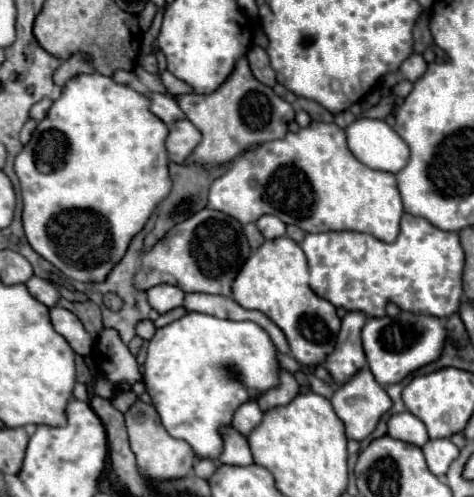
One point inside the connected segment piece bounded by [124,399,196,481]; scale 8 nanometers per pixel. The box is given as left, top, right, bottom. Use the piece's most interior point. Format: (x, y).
(159, 456)

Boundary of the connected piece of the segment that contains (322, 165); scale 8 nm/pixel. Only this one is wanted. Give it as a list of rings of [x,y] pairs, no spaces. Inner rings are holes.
[[[310,121],[308,127],[292,133],[278,141],[268,141],[256,149],[250,149],[236,157],[226,173],[214,179],[210,185],[208,207],[218,209],[242,225],[258,221],[262,215],[276,215],[286,225],[298,225],[306,233],[322,233],[322,231],[360,231],[370,233],[380,241],[392,243],[398,235],[400,217],[404,213],[400,193],[396,187],[396,177],[386,171],[374,171],[362,165],[346,145],[346,133],[336,123]]]

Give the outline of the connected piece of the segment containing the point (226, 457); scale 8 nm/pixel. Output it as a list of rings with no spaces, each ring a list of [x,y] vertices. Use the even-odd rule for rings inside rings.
[[[222,427],[220,433],[224,439],[224,451],[218,457],[220,463],[228,463],[228,465],[252,465],[254,463],[246,437],[242,437],[234,427]]]

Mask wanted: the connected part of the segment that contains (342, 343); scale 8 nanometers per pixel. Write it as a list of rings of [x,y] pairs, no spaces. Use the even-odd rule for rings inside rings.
[[[360,311],[346,313],[346,317],[342,319],[340,333],[336,337],[334,351],[324,361],[324,367],[328,369],[328,373],[334,379],[334,385],[338,387],[366,367],[366,357],[360,341],[360,331],[364,323],[366,323],[364,313]]]

